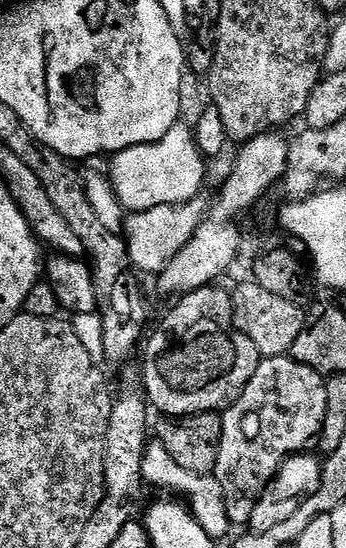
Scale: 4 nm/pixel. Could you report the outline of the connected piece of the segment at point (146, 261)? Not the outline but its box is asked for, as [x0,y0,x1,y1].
[121,196,209,275]

